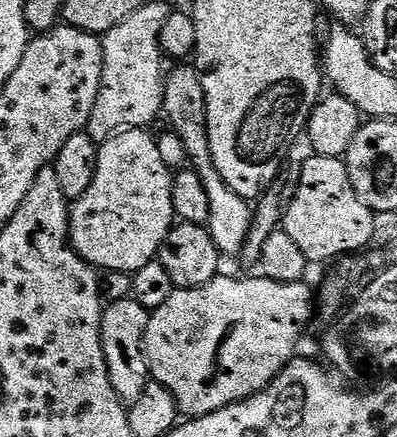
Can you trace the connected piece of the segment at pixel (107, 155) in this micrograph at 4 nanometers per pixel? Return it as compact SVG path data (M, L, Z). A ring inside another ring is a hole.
M146 128L125 129L111 135L98 147L98 163L92 184L84 196L73 199L70 206L70 245L89 266L99 271L115 270L133 276L144 264L155 261L158 249L176 225L172 204L172 170L165 166L157 148L157 137Z

